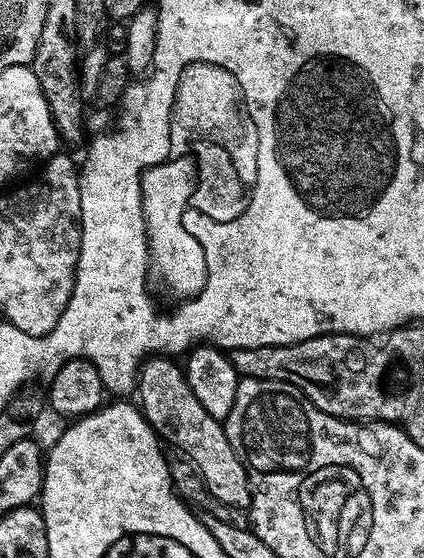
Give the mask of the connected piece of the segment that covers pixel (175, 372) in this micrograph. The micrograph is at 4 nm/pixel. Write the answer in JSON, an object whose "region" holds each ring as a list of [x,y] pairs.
{"region":[[[148,357],[139,368],[137,379],[137,399],[147,422],[164,443],[172,442],[178,453],[184,454],[201,472],[209,492],[217,496],[221,504],[232,508],[250,507],[251,482],[247,478],[247,470],[239,458],[238,452],[229,444],[227,434],[223,430],[223,422],[209,416],[205,408],[201,408],[197,396],[193,396],[193,388],[189,388],[184,367],[179,366],[174,357]]]}

